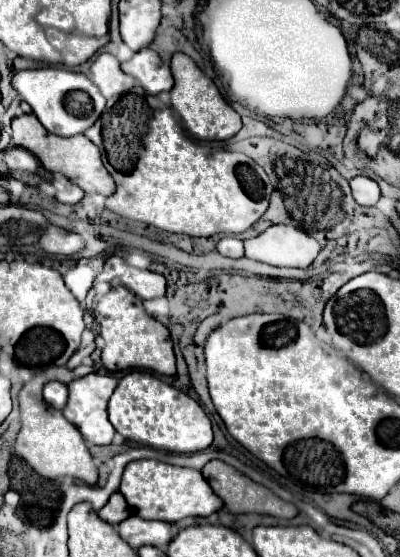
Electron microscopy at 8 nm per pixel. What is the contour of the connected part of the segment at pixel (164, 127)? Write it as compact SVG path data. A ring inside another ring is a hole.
M131 91L111 97L107 101L103 115L83 135L101 149L103 165L107 167L107 171L111 173L117 185L117 191L111 197L107 197L105 207L125 219L141 221L169 233L211 237L215 233L243 233L267 211L273 187L269 177L261 175L261 167L259 167L259 175L249 181L249 195L247 195L241 185L241 181L247 179L239 177L239 173L243 173L243 165L257 165L257 163L243 153L213 149L195 139L189 139L183 133L183 127L177 115L173 113L173 109L163 101L159 101L159 97L139 95Z

